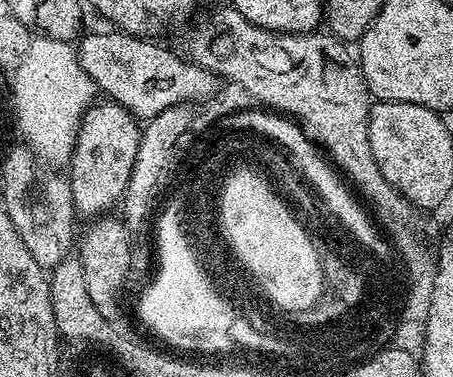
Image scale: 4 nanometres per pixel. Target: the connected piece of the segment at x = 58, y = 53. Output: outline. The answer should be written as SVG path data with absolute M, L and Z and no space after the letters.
M39 35L34 38L32 45L17 79L18 112L21 112L22 128L42 156L66 166L74 152L82 116L96 100L94 80L88 78L80 66L75 45L71 41Z

